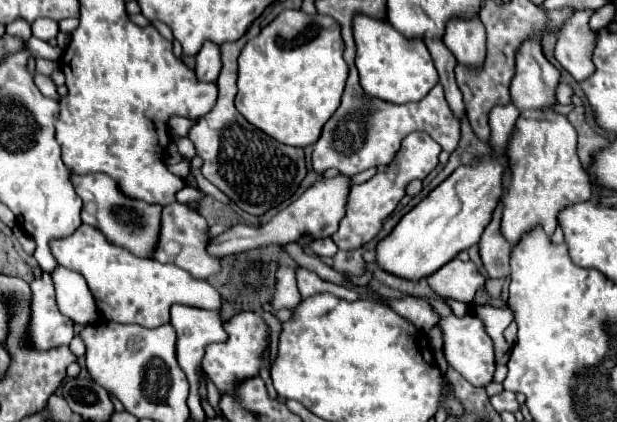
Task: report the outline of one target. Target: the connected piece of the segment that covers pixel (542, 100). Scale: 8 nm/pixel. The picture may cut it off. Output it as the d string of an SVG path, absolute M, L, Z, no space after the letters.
M537 35L523 39L515 55L515 75L511 81L511 103L519 109L521 115L517 119L515 135L511 137L509 147L507 147L509 165L511 165L511 185L509 185L507 195L503 197L505 209L503 209L503 221L501 221L503 235L507 237L507 241L511 241L511 245L517 243L523 237L523 233L533 229L535 225L541 225L547 235L553 235L559 213L565 207L581 203L581 201L589 201L591 197L591 185L587 183L589 177L583 171L583 165L575 153L577 151L577 131L565 115L559 115L551 109L553 105L557 105L557 97L555 97L557 85L559 85L559 71L545 59L543 49L541 49L541 39Z

